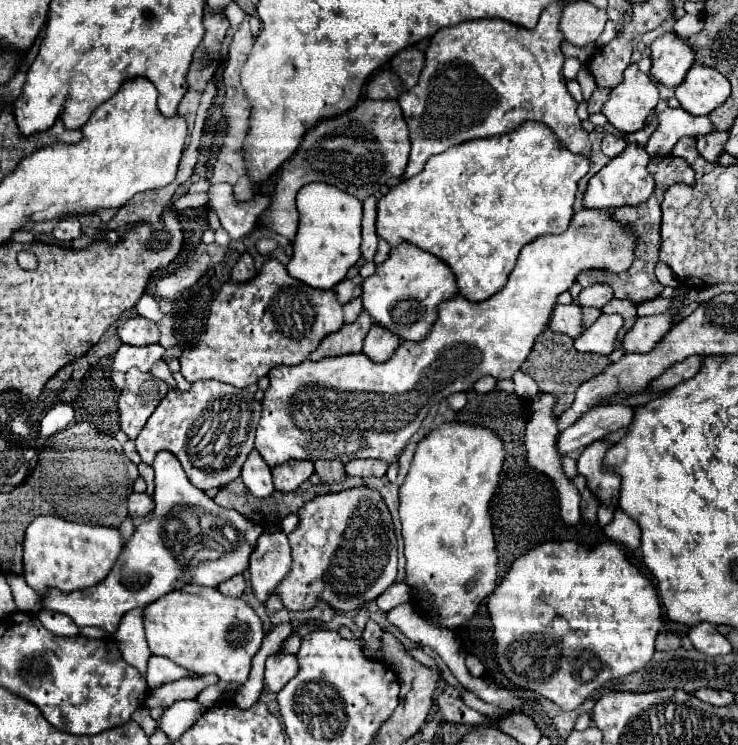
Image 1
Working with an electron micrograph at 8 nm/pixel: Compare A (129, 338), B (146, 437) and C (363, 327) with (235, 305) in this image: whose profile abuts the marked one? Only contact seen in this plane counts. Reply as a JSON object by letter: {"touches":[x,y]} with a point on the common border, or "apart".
{"A":"apart","B":{"touches":[219,381]},"C":{"touches":[324,338]}}

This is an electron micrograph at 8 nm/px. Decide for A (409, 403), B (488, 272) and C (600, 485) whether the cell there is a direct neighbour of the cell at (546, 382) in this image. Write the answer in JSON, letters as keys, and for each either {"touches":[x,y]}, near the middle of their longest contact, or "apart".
{"A":{"touches":[532,347]},"B":"apart","C":"apart"}

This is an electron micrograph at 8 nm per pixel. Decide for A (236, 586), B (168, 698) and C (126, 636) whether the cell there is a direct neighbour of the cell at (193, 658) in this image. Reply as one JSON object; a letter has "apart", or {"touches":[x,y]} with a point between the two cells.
{"A":{"touches":[227,595]},"B":{"touches":[211,674]},"C":{"touches":[144,632]}}

